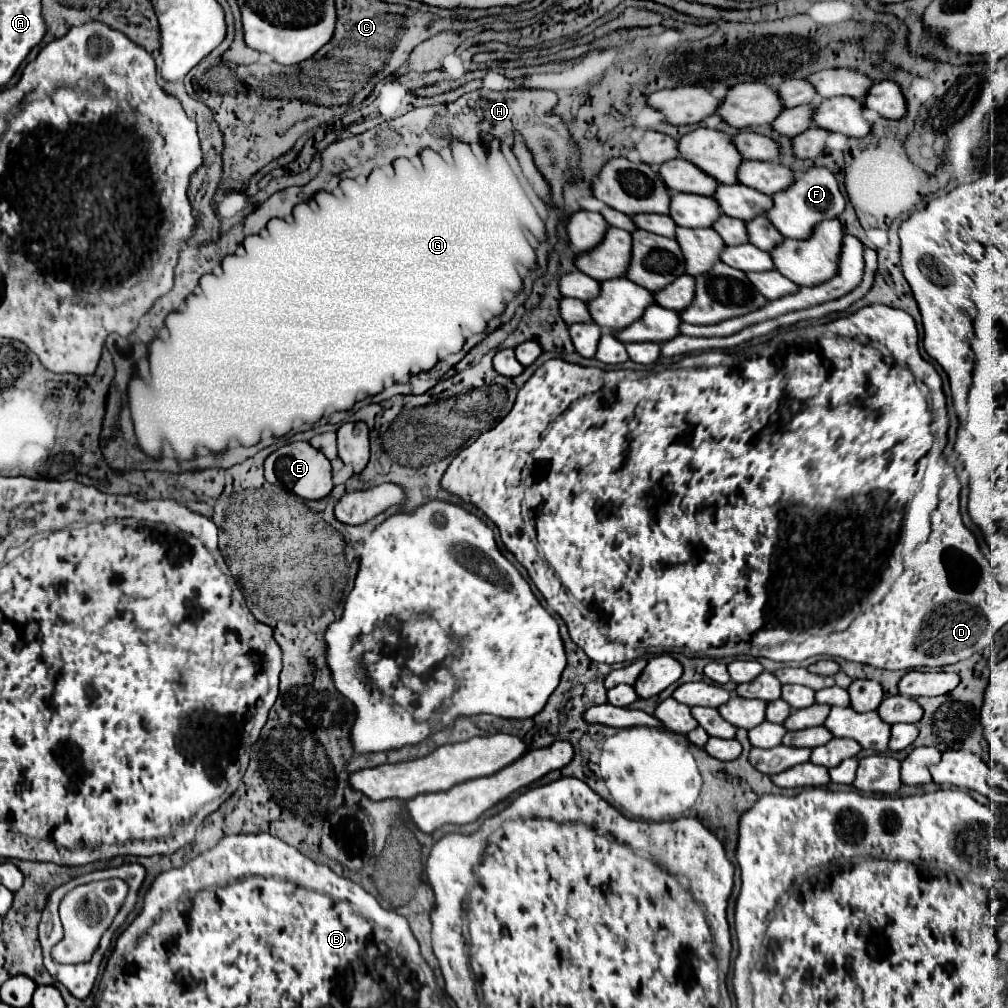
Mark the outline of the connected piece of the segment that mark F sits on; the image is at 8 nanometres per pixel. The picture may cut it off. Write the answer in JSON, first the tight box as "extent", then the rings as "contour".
{"extent":[767,168,845,240],"contour":[[[811,168],[805,174],[797,176],[791,188],[773,196],[773,208],[767,210],[767,216],[781,234],[793,234],[793,238],[801,240],[813,234],[813,226],[817,226],[817,222],[837,218],[843,212],[843,208],[845,198],[839,192],[835,176],[827,168]]]}

